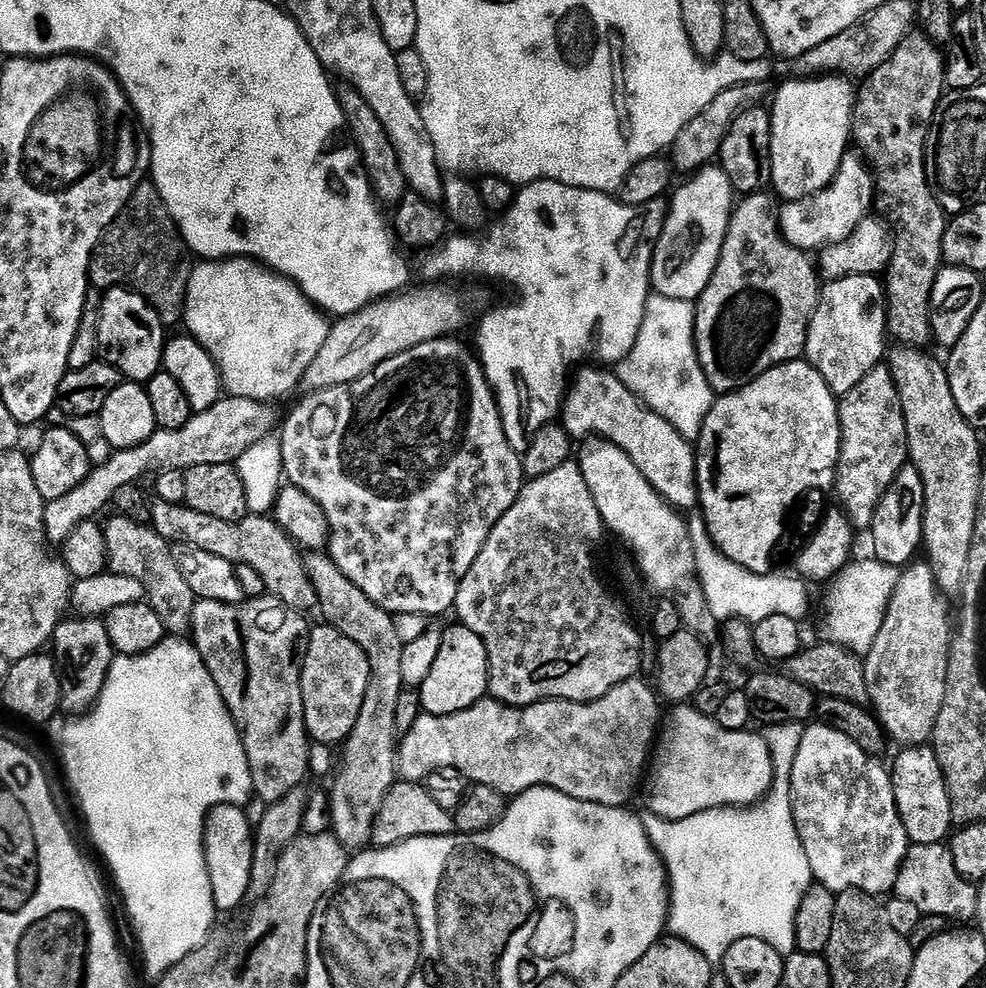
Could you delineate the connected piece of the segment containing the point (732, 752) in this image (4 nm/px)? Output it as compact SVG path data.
M676 708L665 715L642 784L644 804L662 820L681 820L711 808L751 806L772 788L772 759L759 731L726 730L696 708Z

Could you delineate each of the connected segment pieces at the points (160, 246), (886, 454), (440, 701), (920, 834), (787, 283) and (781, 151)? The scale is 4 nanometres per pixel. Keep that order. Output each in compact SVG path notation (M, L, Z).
M151 182L139 184L128 204L120 211L116 221L104 232L98 246L92 251L88 267L88 283L93 289L130 288L140 296L145 296L158 318L165 326L180 324L184 319L184 309L188 302L189 269L184 269L186 245L172 221L172 215L162 202L162 194L158 194L156 185Z
M886 366L870 370L850 394L839 401L840 406L840 460L836 464L836 483L834 493L839 507L843 508L851 520L853 529L871 529L872 519L876 513L878 502L886 494L890 482L909 463L908 439L906 438L906 418L902 414L902 402L898 398L898 390L894 386L894 378Z
M459 622L453 624L453 628L443 630L438 646L438 658L434 658L430 674L426 674L418 689L420 707L429 716L458 714L489 695L488 659L482 638L478 638L474 630L465 628Z
M921 746L919 748L905 748L899 753L901 756L897 758L892 764L892 785L890 785L890 791L894 799L896 799L896 805L898 806L898 814L902 818L902 826L906 826L906 834L909 841L912 844L943 844L949 839L950 833L953 831L954 825L952 823L952 811L950 810L950 794L946 790L946 784L944 782L944 775L942 774L940 767L938 766L938 758L935 751L931 747Z
M733 211L732 220L728 224L728 233L722 246L722 254L718 258L718 266L714 270L714 274L710 278L706 290L695 305L697 357L700 359L701 368L705 372L709 386L714 393L736 392L742 386L754 382L754 378L766 374L766 370L770 370L774 366L782 366L791 360L801 359L804 356L804 347L806 346L806 338L808 337L808 317L812 315L812 309L818 303L818 274L814 269L813 261L811 264L808 260L811 260L809 253L803 252L800 248L790 246L785 243L783 237L777 234L773 213L771 216L768 212Z
M792 78L787 82L789 84L782 85L777 92L775 89L770 104L770 184L773 189L776 187L781 201L791 202L818 194L841 171L844 151L848 144L850 148L854 88L844 78Z

